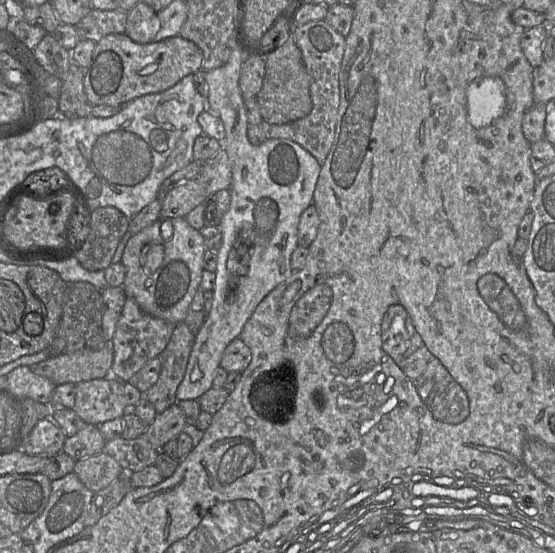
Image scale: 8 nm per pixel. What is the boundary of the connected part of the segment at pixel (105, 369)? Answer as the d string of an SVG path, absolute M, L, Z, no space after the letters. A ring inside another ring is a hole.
M107 342L99 350L82 350L50 356L31 368L35 374L47 378L58 386L111 376L112 363L113 350L110 342Z

